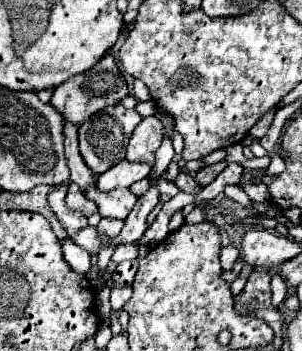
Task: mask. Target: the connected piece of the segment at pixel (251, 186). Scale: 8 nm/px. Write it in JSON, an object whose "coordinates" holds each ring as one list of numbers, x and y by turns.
{"coordinates":[[243,182,243,190,247,196,255,202,271,202,271,194,267,194,265,184,255,184,255,182]]}

